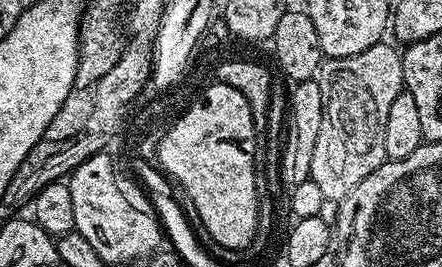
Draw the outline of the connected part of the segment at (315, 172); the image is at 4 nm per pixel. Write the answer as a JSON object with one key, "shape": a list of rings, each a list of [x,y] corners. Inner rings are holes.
{"shape":[[[377,43],[352,57],[326,59],[318,68],[316,78],[324,101],[324,121],[320,121],[316,149],[312,149],[309,179],[316,181],[323,199],[345,199],[364,177],[387,162],[384,125],[392,101],[404,89],[402,56],[397,46],[389,47],[388,43]]]}

